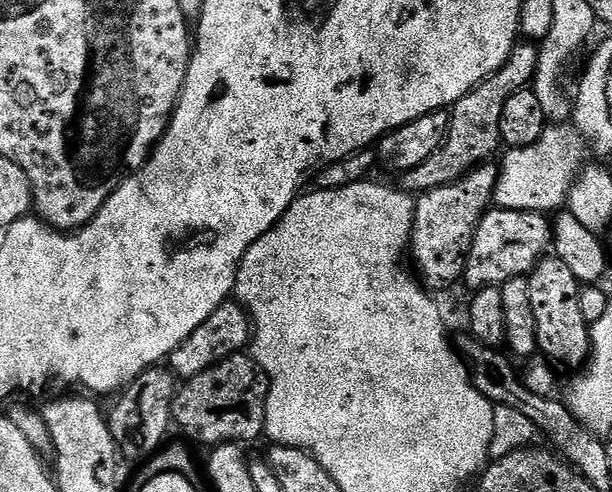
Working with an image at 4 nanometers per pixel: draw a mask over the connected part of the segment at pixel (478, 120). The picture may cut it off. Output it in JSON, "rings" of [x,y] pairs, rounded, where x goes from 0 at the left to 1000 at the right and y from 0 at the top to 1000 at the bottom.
{"rings":[[[856,83],[838,96],[833,116],[807,150],[789,161],[768,189],[761,189],[735,220],[732,274],[725,293],[690,335],[660,350],[657,358],[658,386],[668,392],[691,392],[703,384],[716,384],[722,376],[747,372],[757,356],[763,356],[775,339],[802,325],[810,305],[819,305],[817,240],[827,205],[840,197],[840,189],[858,183],[876,152],[879,108],[868,85]]]}

